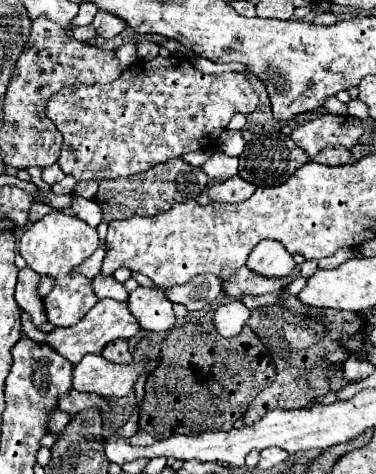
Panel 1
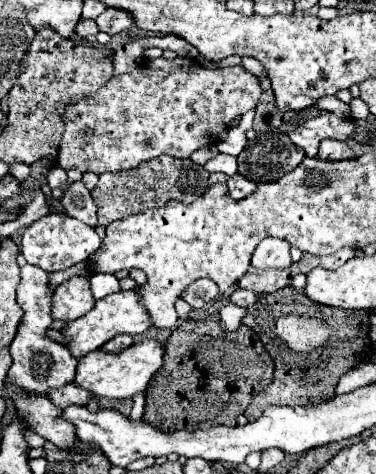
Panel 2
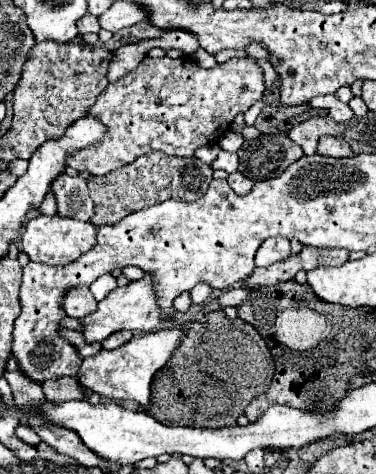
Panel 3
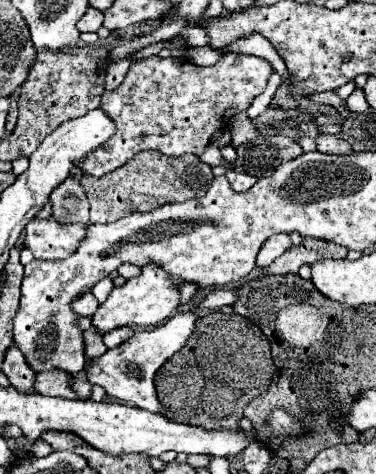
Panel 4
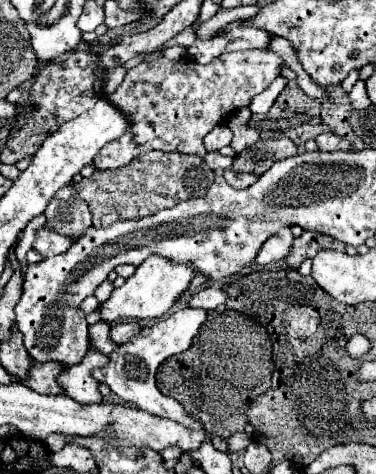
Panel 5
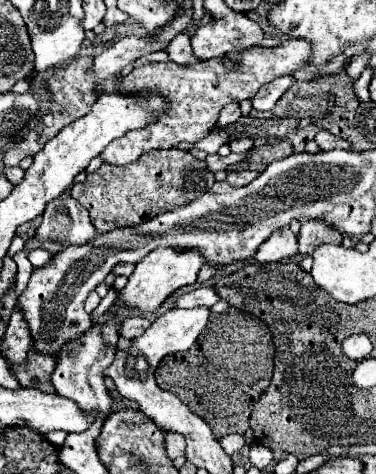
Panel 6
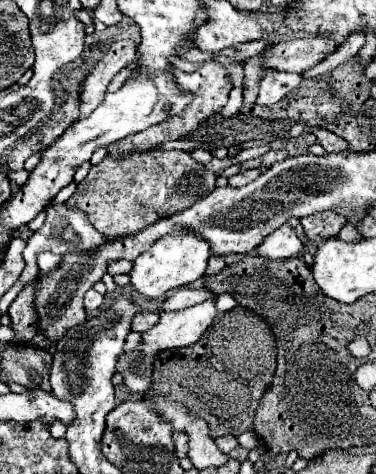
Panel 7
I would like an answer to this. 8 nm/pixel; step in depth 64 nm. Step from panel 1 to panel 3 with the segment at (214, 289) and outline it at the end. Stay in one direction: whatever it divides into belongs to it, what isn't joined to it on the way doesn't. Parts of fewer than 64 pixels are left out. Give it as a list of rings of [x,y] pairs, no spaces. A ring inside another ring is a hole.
[[[196,284],[192,290],[190,290],[190,296],[192,296],[192,302],[194,304],[200,304],[204,300],[208,300],[208,296],[212,294],[212,288],[208,284]]]

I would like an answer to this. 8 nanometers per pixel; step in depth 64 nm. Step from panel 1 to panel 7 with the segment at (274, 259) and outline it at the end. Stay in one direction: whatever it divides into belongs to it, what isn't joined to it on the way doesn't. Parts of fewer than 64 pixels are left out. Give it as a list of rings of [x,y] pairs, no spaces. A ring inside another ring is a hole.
[[[284,224],[274,230],[264,242],[258,246],[258,254],[264,258],[294,258],[300,256],[304,250],[300,238],[296,236],[294,228]]]

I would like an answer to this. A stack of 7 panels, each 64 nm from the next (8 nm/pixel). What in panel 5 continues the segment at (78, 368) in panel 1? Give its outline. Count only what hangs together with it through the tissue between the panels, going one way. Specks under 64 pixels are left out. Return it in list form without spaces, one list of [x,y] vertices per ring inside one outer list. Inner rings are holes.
[[[184,308],[184,310],[178,310],[158,322],[154,322],[152,326],[146,326],[138,336],[130,338],[126,344],[122,344],[116,352],[110,354],[110,364],[108,368],[96,368],[96,372],[92,372],[96,376],[96,380],[102,380],[104,384],[110,386],[110,390],[120,396],[122,400],[138,406],[140,410],[152,414],[152,416],[158,416],[158,418],[166,418],[166,420],[174,420],[182,426],[186,426],[188,430],[196,430],[196,432],[206,432],[202,428],[202,424],[198,420],[194,420],[186,410],[184,406],[170,398],[170,396],[164,396],[158,386],[156,386],[156,368],[170,356],[178,354],[178,352],[184,352],[190,348],[198,328],[204,324],[206,320],[206,310],[202,308]]]

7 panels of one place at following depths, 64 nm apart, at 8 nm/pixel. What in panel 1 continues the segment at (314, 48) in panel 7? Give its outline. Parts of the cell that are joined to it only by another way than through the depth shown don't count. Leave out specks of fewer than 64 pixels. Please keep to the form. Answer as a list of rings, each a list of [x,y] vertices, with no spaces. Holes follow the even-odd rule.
[[[158,56],[150,62],[138,62],[134,68],[124,70],[114,82],[64,88],[56,98],[50,100],[50,104],[46,104],[46,116],[52,116],[52,122],[56,122],[56,128],[64,136],[58,158],[64,174],[72,174],[76,180],[102,180],[132,176],[152,168],[152,164],[208,148],[218,140],[222,130],[226,130],[234,114],[250,114],[256,106],[258,94],[242,72],[224,72],[212,76],[202,74],[186,58]]]

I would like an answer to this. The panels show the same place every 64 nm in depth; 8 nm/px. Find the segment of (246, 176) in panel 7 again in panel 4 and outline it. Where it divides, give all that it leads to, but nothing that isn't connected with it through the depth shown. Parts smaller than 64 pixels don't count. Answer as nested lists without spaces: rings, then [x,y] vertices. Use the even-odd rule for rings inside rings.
[[[226,170],[226,178],[230,182],[230,186],[236,190],[236,192],[246,192],[248,188],[252,188],[256,184],[256,178],[254,176],[248,176],[248,174],[238,174],[234,170]]]

